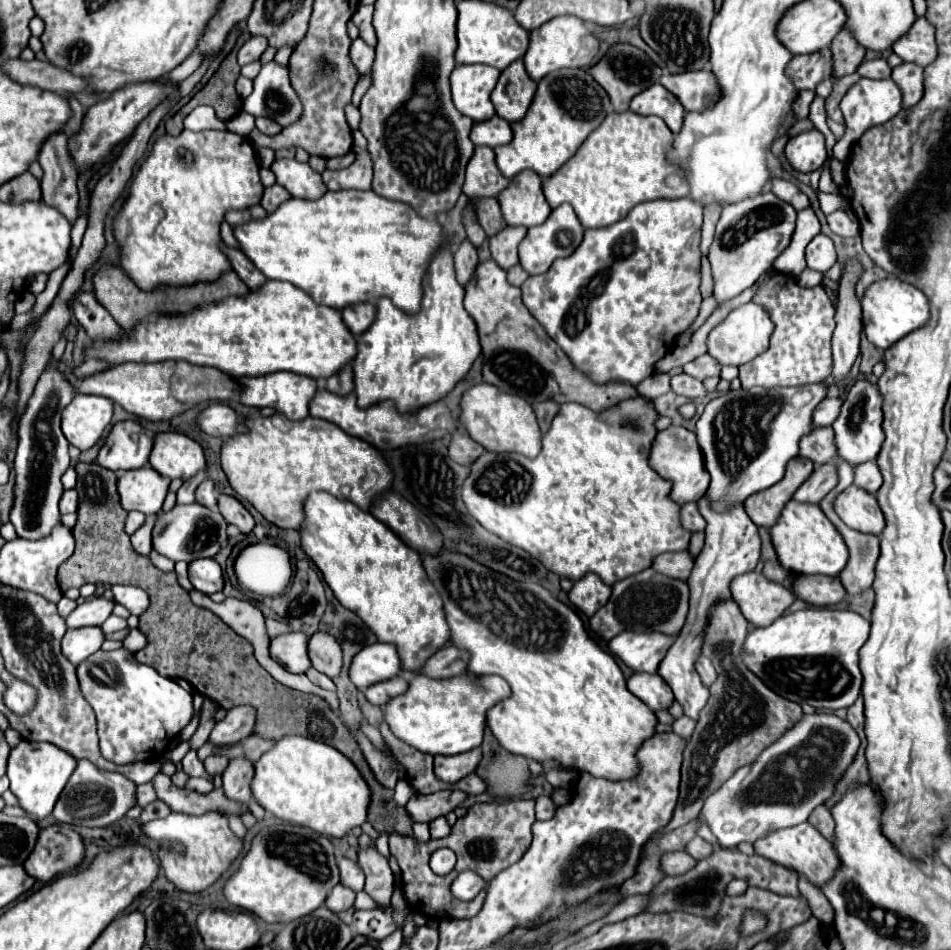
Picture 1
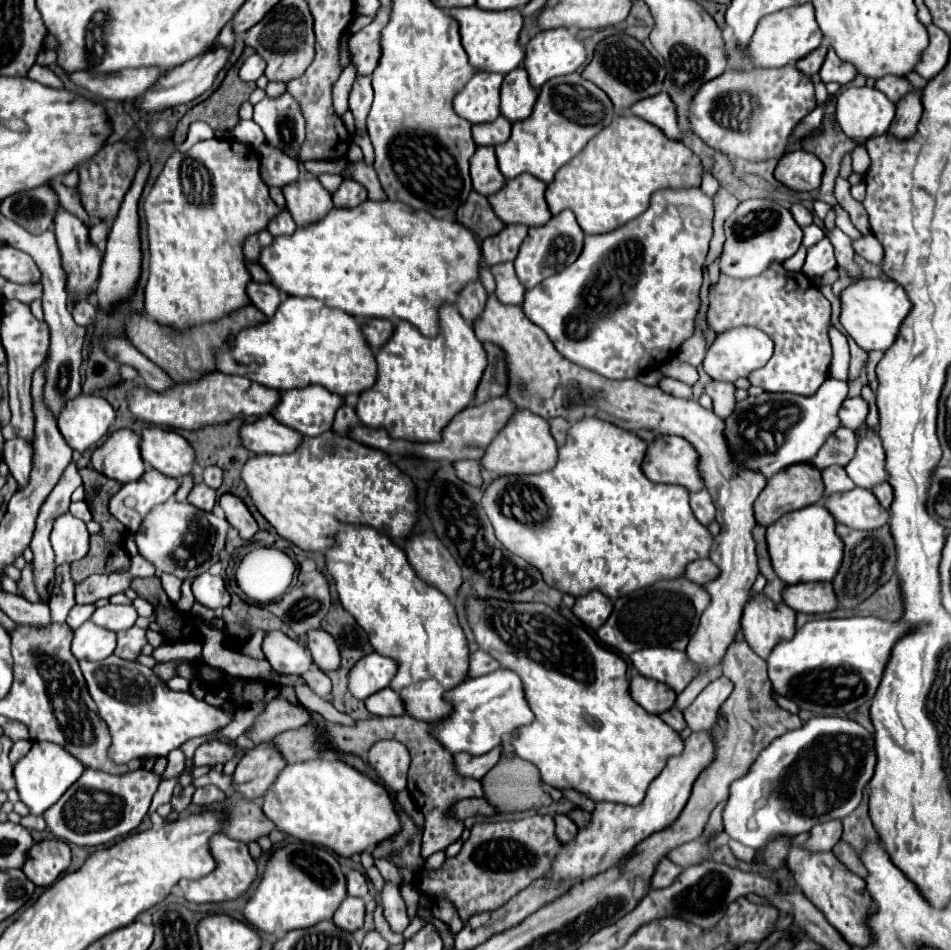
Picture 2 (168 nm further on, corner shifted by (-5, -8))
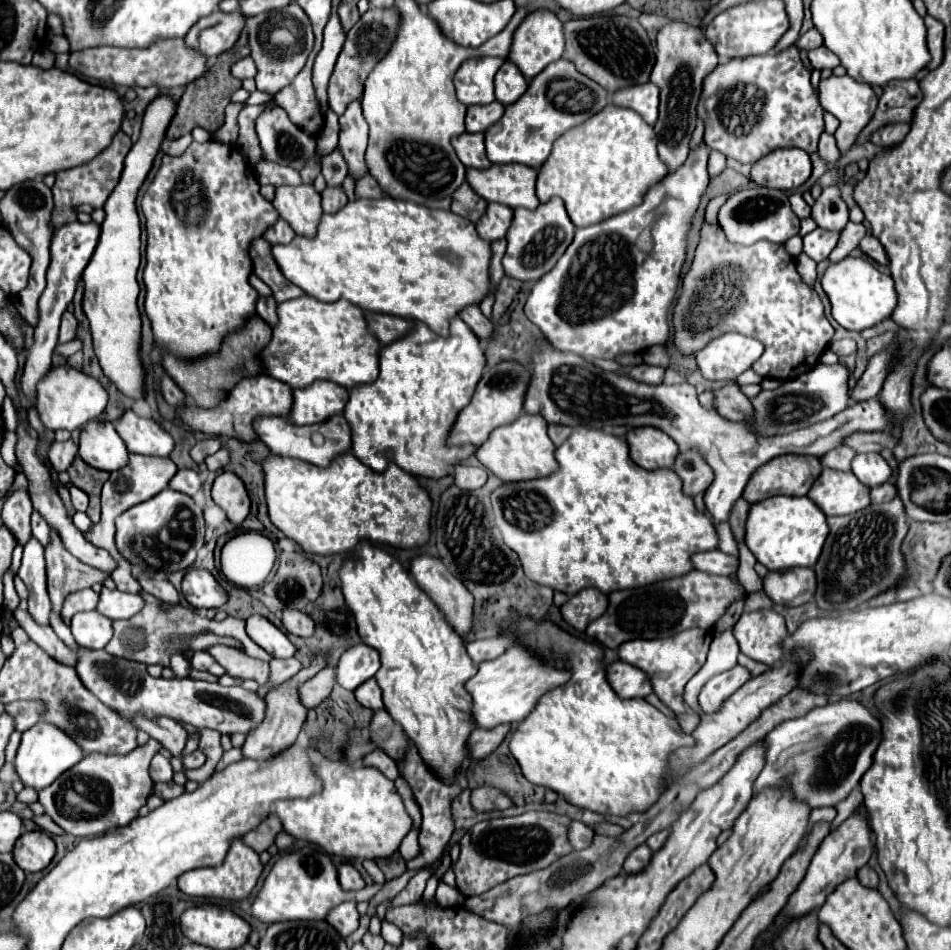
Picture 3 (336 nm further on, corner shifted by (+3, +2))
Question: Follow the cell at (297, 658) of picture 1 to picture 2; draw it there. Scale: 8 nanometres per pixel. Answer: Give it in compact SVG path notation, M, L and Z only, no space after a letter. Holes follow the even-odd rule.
M268 632L262 648L264 648L266 660L278 674L302 676L312 666L312 656L308 648L298 644L284 632Z

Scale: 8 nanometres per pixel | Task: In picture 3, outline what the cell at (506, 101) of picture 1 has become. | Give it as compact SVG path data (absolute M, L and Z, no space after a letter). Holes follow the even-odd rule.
M506 60L502 68L496 72L494 84L496 84L496 100L502 102L504 106L516 102L528 88L526 78L520 74L516 64L512 64L510 60Z

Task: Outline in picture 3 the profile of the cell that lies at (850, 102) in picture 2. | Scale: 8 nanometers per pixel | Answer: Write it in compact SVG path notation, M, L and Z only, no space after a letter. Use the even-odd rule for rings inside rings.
M850 76L824 78L824 80L820 80L818 90L820 90L820 106L840 120L840 126L838 126L834 136L836 136L840 154L846 154L852 148L852 144L854 144L856 136L860 134L860 130L872 120L876 104L878 104L878 96L874 94L874 90L868 84L860 84L860 82L852 80Z

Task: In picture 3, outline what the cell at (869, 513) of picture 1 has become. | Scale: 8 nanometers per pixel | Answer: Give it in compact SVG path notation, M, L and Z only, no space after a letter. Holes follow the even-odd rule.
M822 468L822 474L810 488L808 498L816 502L826 516L844 516L870 504L870 488L860 484L852 472Z

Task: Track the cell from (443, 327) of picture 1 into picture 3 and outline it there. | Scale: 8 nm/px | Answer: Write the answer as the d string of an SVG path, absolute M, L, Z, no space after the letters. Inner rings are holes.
M460 320L450 322L450 336L440 338L426 324L415 322L408 336L384 346L380 350L380 376L372 384L360 384L350 390L350 400L344 408L344 418L352 430L352 452L368 468L380 472L388 464L396 464L412 476L424 478L444 478L450 472L450 466L476 454L476 446L452 446L448 444L450 430L458 418L458 412L472 400L476 386L482 378L486 358L480 348L476 334Z

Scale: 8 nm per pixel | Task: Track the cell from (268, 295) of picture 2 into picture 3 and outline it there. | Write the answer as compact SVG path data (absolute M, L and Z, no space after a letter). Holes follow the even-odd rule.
M260 298L256 304L256 312L260 314L260 318L264 318L264 322L268 322L268 326L276 326L278 318L276 318L276 300L270 298Z

